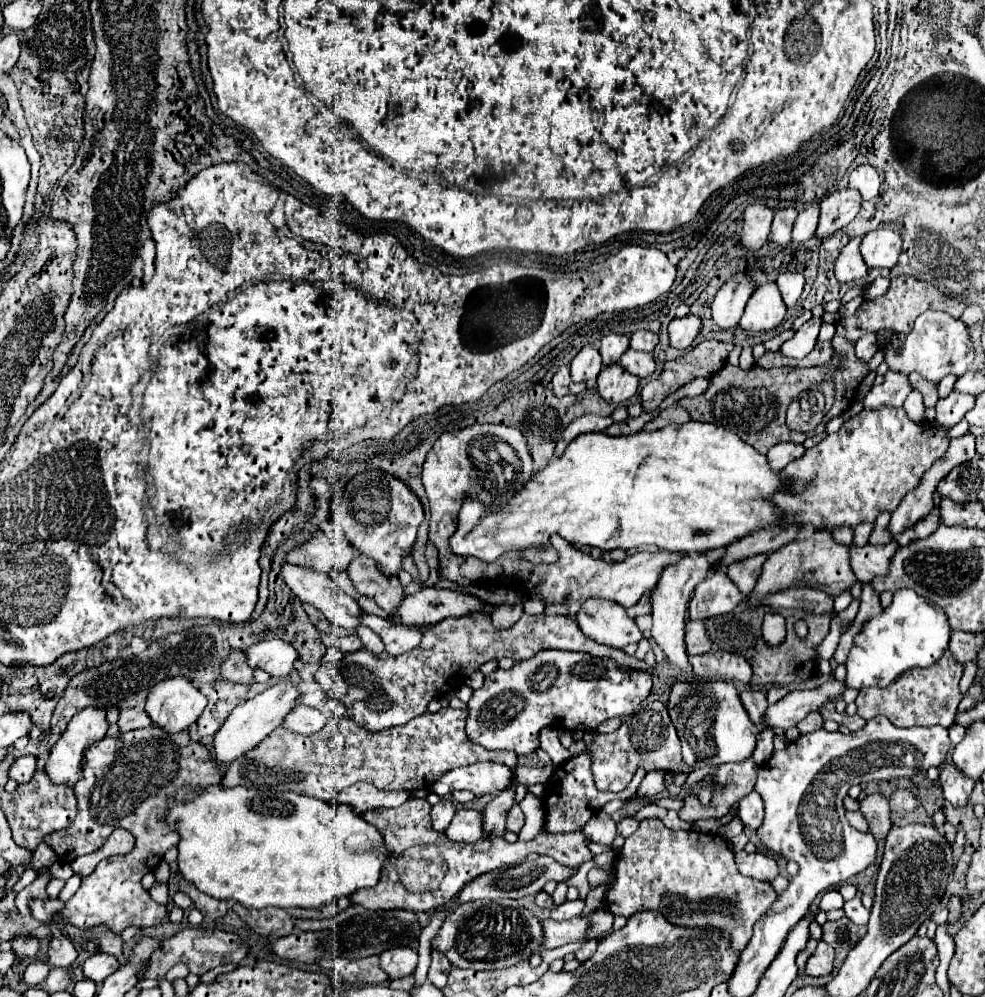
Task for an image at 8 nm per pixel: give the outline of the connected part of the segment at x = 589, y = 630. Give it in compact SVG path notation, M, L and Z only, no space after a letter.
M591 598L577 612L577 624L585 636L599 644L609 644L613 648L623 648L627 644L637 644L643 634L617 602Z

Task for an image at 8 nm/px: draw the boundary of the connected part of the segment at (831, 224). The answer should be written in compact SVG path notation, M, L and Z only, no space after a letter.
M851 188L835 190L821 200L821 218L815 236L825 238L837 232L839 228L847 226L861 208L861 194L853 192Z

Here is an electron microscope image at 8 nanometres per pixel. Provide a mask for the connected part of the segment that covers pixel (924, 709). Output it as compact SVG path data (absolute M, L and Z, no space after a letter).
M945 650L945 656L941 656L941 660L937 660L937 664L933 664L929 668L911 668L909 672L903 672L897 680L893 680L887 688L859 690L859 696L855 700L857 714L861 714L865 720L871 720L871 718L883 714L897 728L935 726L935 724L949 728L953 724L957 706L963 698L959 692L961 674L963 674L963 666L951 656L949 650Z

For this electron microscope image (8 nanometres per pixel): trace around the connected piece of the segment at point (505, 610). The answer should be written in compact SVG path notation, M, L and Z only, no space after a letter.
M499 604L491 612L491 620L495 628L509 628L521 618L521 614L523 614L523 604L515 604L515 606Z

